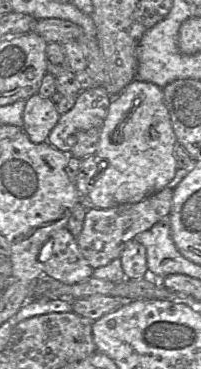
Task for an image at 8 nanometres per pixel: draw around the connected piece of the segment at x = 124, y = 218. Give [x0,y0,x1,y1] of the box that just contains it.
[76,187,173,268]

